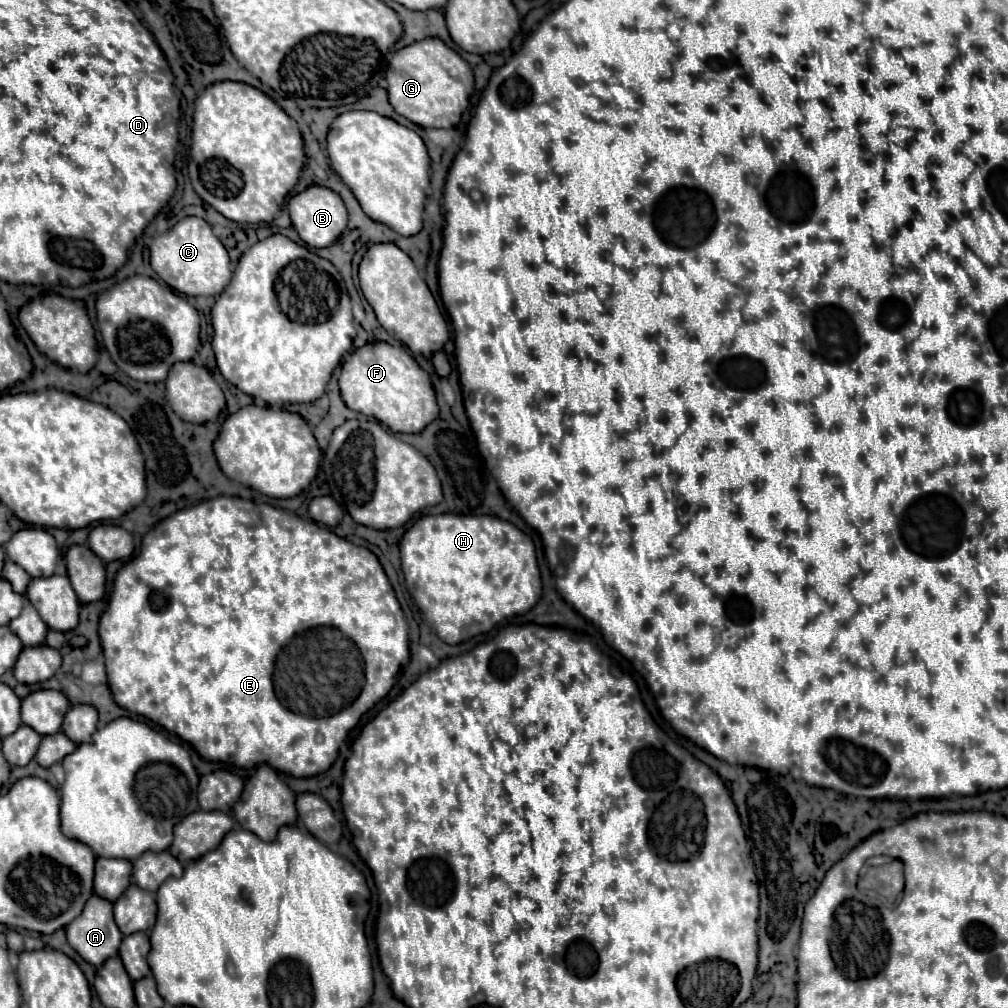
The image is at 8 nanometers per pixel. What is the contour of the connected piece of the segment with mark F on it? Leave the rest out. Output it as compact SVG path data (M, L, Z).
M372 342L346 354L340 372L340 394L350 410L376 418L392 432L422 432L438 416L430 376L404 348L386 342Z

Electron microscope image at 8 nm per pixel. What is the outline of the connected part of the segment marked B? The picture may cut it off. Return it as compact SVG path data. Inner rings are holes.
M310 186L304 192L292 196L288 200L288 212L290 212L292 226L296 228L298 236L312 248L330 246L348 224L348 210L346 210L342 198L326 186Z

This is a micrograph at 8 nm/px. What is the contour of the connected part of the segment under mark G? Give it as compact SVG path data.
M436 38L418 40L394 52L388 62L386 82L394 110L422 128L454 128L468 108L468 96L474 90L474 76L468 62Z

